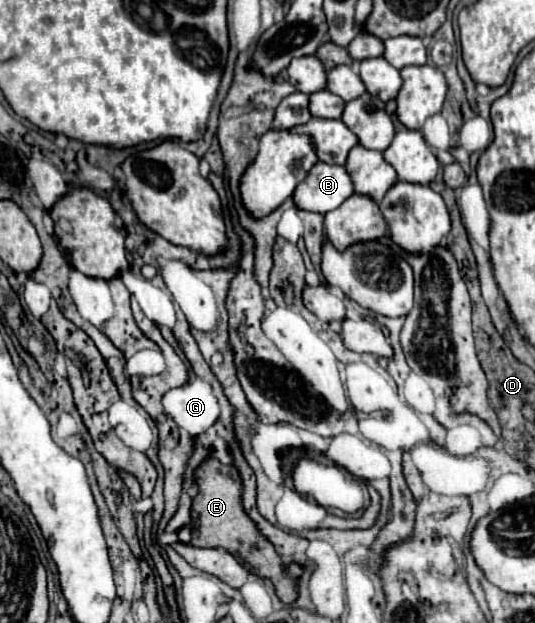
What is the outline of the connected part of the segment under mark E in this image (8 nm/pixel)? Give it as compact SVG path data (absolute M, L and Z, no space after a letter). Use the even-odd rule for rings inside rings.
M208 457L198 467L196 481L200 485L200 493L196 495L194 505L192 505L192 545L196 545L196 547L222 547L222 549L230 551L232 555L238 555L240 559L250 563L258 571L260 577L270 579L274 585L280 583L280 599L284 603L292 603L298 593L296 579L288 575L286 565L282 563L282 559L274 551L274 545L270 545L270 541L266 541L266 537L262 537L262 533L258 533L258 527L254 525L254 521L250 521L250 517L246 517L246 511L242 509L242 477L238 477L238 469L234 465L222 465L216 457Z

